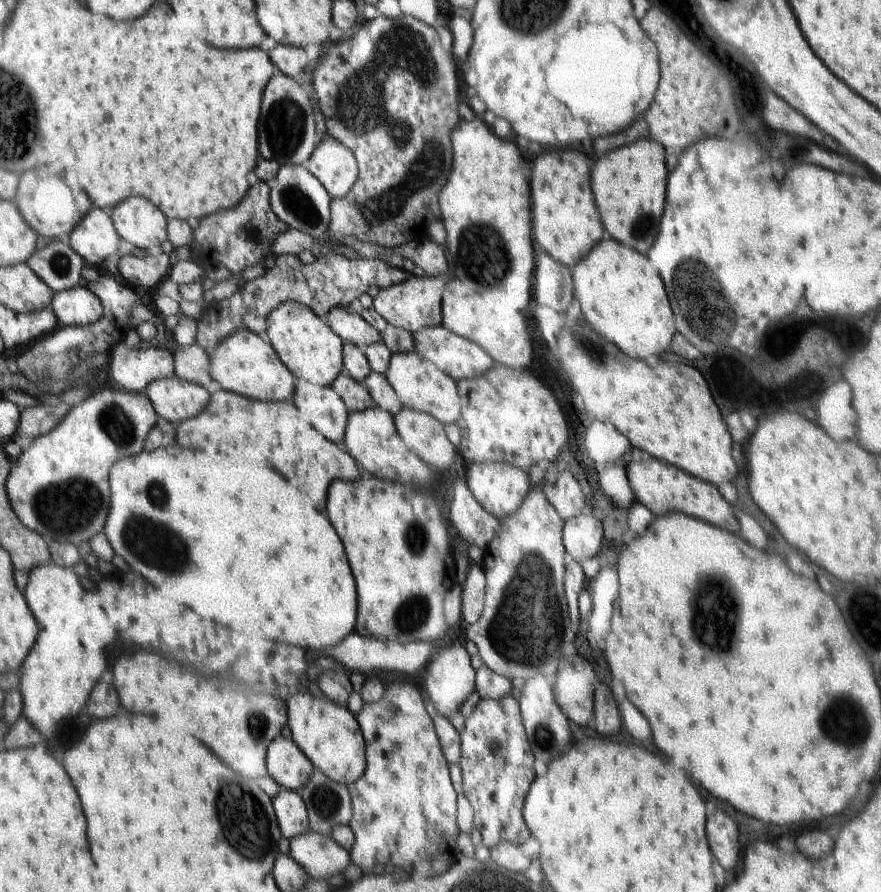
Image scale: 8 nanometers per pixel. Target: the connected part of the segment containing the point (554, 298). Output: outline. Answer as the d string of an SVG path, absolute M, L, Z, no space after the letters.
M538 246L536 250L538 250L538 260L535 262L536 302L564 314L575 297L571 270L561 262L556 262Z

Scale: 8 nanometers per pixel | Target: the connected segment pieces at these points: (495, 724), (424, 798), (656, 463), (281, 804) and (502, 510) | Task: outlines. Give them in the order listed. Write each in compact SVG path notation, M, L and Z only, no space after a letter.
M511 694L500 700L480 699L472 716L465 720L460 752L463 791L474 811L473 824L482 836L482 844L486 848L492 848L500 842L523 844L530 838L531 832L526 826L522 810L530 785L536 777L537 763L522 724L519 702Z
M394 682L386 689L378 702L364 703L355 715L366 746L366 770L364 776L348 784L352 803L352 818L349 822L355 842L350 854L352 864L372 868L378 862L378 852L388 850L392 862L427 876L438 876L459 862L462 856L456 847L459 828L456 822L457 794L450 781L450 768L432 718L424 707L422 694L406 682Z
M648 458L638 462L631 461L626 467L627 479L637 500L641 505L647 506L652 514L664 516L668 512L684 512L692 518L700 519L712 524L716 528L732 532L740 537L740 526L732 514L732 506L720 494L717 485L704 482L674 465L665 463L660 459Z
M281 789L271 799L282 837L291 839L310 830L307 808L301 795Z
M502 461L488 464L469 463L464 466L464 471L470 494L488 514L500 520L508 517L509 514L514 514L533 487L532 479L527 472Z

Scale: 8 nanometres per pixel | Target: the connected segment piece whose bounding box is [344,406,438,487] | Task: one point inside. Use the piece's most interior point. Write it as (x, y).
(371, 438)

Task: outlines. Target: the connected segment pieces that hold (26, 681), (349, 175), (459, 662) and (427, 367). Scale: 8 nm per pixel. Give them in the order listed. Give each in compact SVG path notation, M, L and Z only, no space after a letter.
M41 625L38 640L28 653L19 671L19 690L23 698L22 715L26 716L32 726L42 732L42 736L50 736L56 728L56 722L66 718L68 714L78 714L96 686L98 678L108 666L104 650L100 644L84 646L75 641L65 630L50 630Z
M326 133L308 158L308 172L320 180L331 198L344 198L358 178L357 160L351 150Z
M462 644L450 646L438 653L428 664L428 671L422 680L422 689L428 692L440 716L446 720L452 720L454 714L458 713L464 701L475 689L475 669L470 663L470 656Z
M392 353L385 377L404 407L431 414L443 425L455 423L461 415L462 404L459 402L457 381L438 370L437 366L420 354Z

